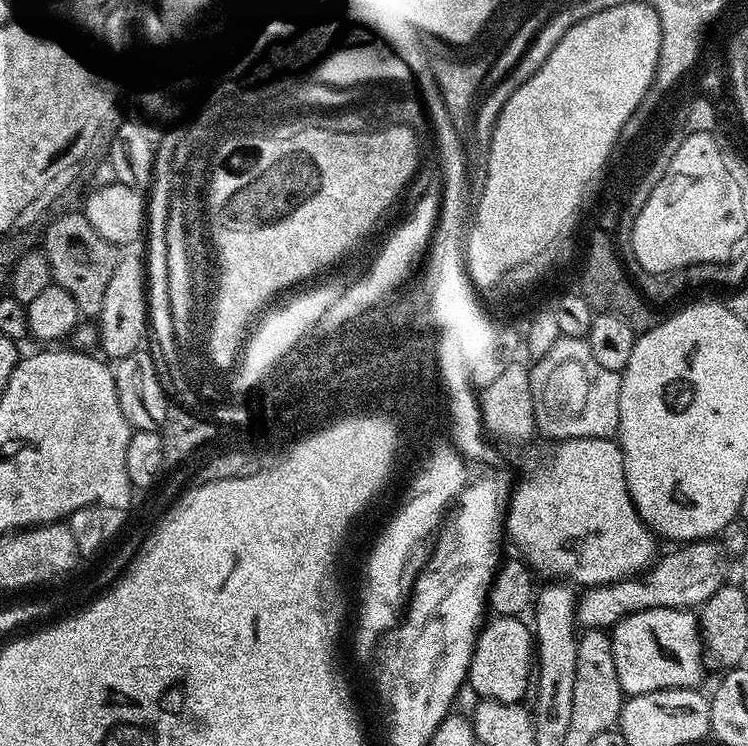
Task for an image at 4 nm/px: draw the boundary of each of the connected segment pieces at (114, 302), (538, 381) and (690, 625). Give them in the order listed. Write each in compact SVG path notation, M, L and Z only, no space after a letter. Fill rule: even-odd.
M121 255L110 286L106 286L106 298L102 298L102 310L98 317L98 348L109 361L115 362L137 351L149 331L148 297L145 295L146 264L136 256Z
M563 337L550 348L546 355L535 361L536 370L532 379L533 410L536 428L546 435L553 436L553 441L573 440L587 436L617 435L620 419L618 418L618 402L620 401L620 373L606 370L606 366L598 363L598 358L590 350L587 339Z
M655 608L654 610L642 610L641 612L631 612L626 618L622 618L610 629L612 637L612 649L614 650L614 670L618 670L618 682L622 690L628 696L646 694L654 690L666 690L667 688L696 688L699 680L704 676L704 652L706 656L706 644L700 634L698 627L698 616L695 611L686 608Z

